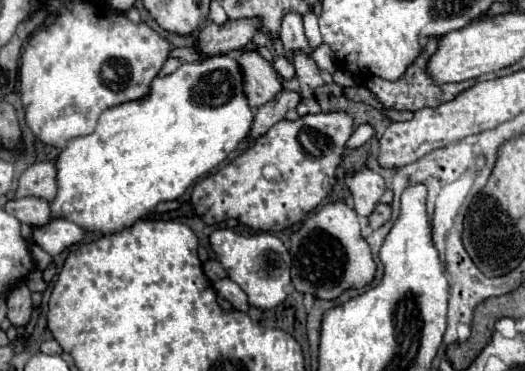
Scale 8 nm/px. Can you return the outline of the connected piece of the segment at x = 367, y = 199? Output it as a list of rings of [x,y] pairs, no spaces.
[[[362,168],[354,174],[348,174],[346,186],[352,192],[354,210],[358,212],[358,216],[368,216],[386,190],[384,178],[370,168]]]

